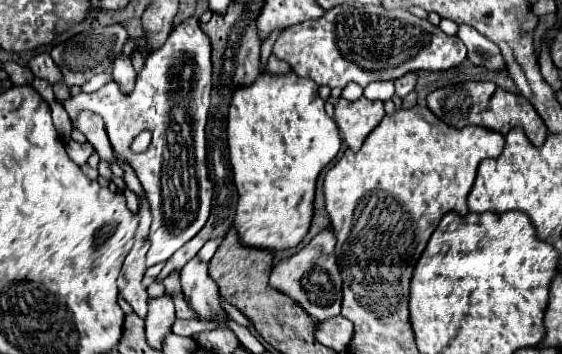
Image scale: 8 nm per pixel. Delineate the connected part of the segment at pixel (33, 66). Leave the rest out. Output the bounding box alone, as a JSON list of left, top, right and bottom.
[30,54,62,84]

